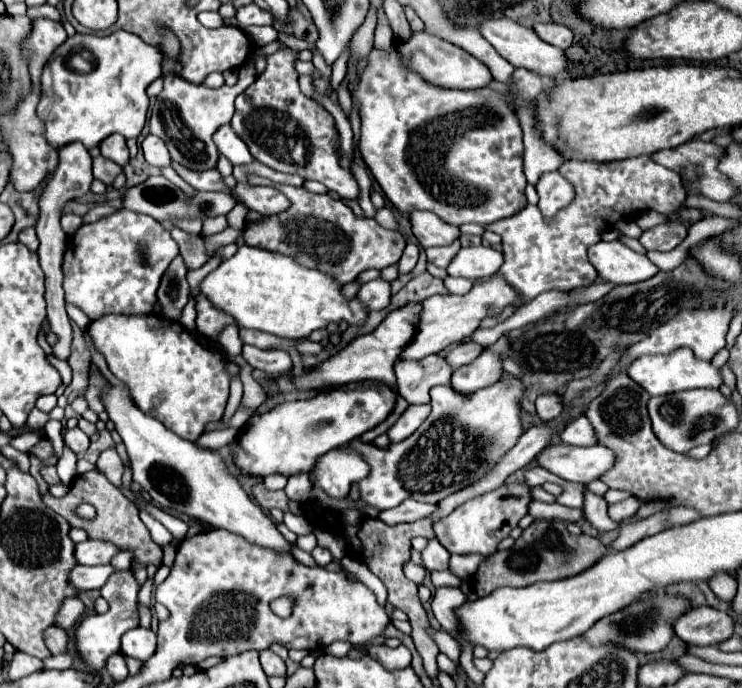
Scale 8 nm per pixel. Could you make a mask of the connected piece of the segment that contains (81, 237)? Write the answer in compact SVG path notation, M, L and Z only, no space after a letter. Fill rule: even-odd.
M120 209L96 223L82 225L72 237L68 237L68 247L62 261L62 287L66 301L78 305L90 321L106 313L154 313L156 289L176 255L176 241L158 221L154 221L150 215Z

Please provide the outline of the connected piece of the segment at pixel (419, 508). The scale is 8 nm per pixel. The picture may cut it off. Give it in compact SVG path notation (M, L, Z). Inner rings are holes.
M406 499L404 503L400 503L394 509L386 509L380 513L380 519L388 525L398 525L398 523L412 523L418 519L424 519L428 515L432 515L436 509L436 505L430 503L420 503L414 499Z

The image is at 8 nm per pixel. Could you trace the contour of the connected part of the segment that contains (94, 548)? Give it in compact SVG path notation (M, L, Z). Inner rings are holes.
M82 541L76 545L76 559L82 565L106 565L120 549L108 541Z

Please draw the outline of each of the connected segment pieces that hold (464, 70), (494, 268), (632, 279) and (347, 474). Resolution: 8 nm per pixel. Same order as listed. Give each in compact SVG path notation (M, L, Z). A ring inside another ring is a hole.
M426 31L422 33L414 33L406 43L400 45L402 51L402 61L414 69L416 73L420 73L426 81L440 85L440 87L448 87L448 89L480 89L486 87L492 81L492 73L486 69L486 65L482 61L478 61L476 57L472 57L470 53L466 53L464 49L434 37Z
M484 245L462 247L456 253L454 261L450 261L450 267L446 271L452 277L464 277L464 279L476 281L498 273L502 263L504 263L504 257L494 247L484 247Z
M600 241L588 249L588 259L598 275L616 285L638 283L654 277L658 267L642 253L636 253L620 241Z
M344 445L322 455L310 475L312 485L320 487L328 497L348 497L350 485L370 475L370 465L362 453Z

